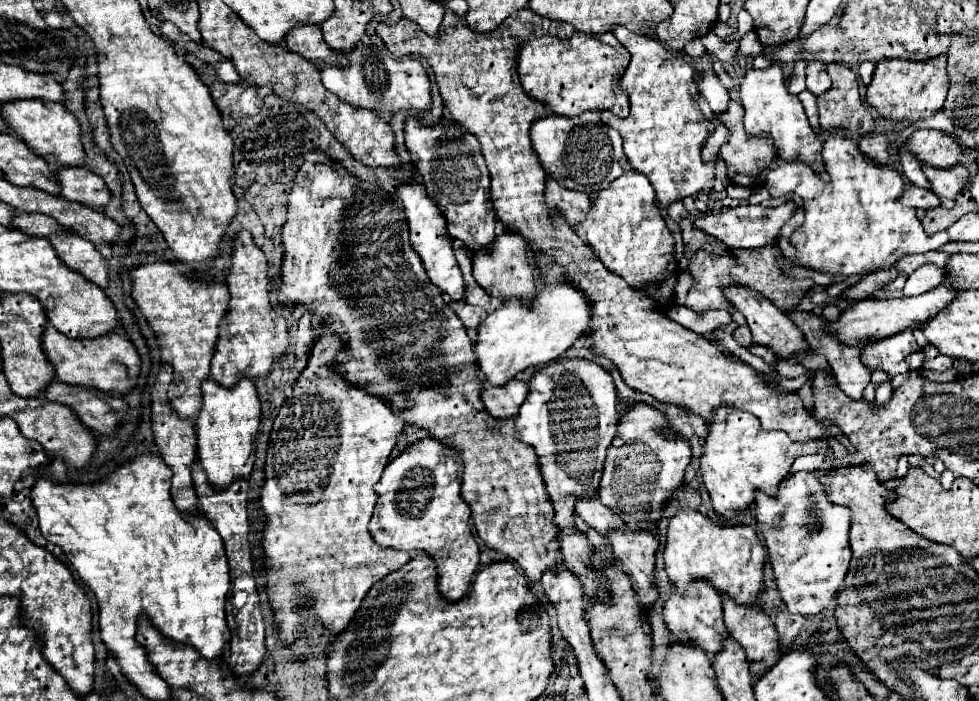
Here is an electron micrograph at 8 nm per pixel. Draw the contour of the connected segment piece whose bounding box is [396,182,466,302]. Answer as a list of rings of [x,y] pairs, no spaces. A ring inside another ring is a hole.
[[[418,182],[412,184],[400,184],[396,194],[400,196],[402,204],[404,204],[404,212],[406,212],[406,220],[410,226],[410,242],[412,248],[418,252],[418,256],[422,258],[422,264],[426,268],[428,278],[432,280],[432,284],[436,284],[440,288],[440,292],[448,294],[452,302],[458,302],[464,298],[464,280],[462,280],[462,272],[456,264],[454,252],[452,252],[452,240],[446,232],[446,222],[444,216],[440,214],[440,210],[436,208],[436,204],[426,196],[424,188]]]

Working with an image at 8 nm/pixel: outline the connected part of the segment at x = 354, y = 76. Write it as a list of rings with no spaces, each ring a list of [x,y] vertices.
[[[358,44],[350,52],[348,68],[338,70],[326,66],[322,70],[322,82],[332,94],[336,94],[342,102],[352,104],[354,108],[384,112],[386,116],[392,116],[400,110],[416,110],[416,112],[432,110],[430,80],[428,74],[424,72],[424,66],[416,58],[396,60],[388,52],[382,52],[372,44]]]

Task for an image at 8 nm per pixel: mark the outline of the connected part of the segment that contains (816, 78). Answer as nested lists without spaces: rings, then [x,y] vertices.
[[[808,62],[806,68],[806,88],[814,94],[820,96],[832,88],[832,80],[824,68],[822,62]]]

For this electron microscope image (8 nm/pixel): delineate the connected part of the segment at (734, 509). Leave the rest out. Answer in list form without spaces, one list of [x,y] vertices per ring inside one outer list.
[[[718,408],[714,420],[708,424],[708,440],[700,458],[704,484],[710,492],[712,506],[722,518],[746,512],[754,502],[756,492],[776,496],[778,484],[788,478],[792,462],[802,454],[816,454],[816,442],[792,442],[786,432],[762,430],[760,420],[736,408]]]

